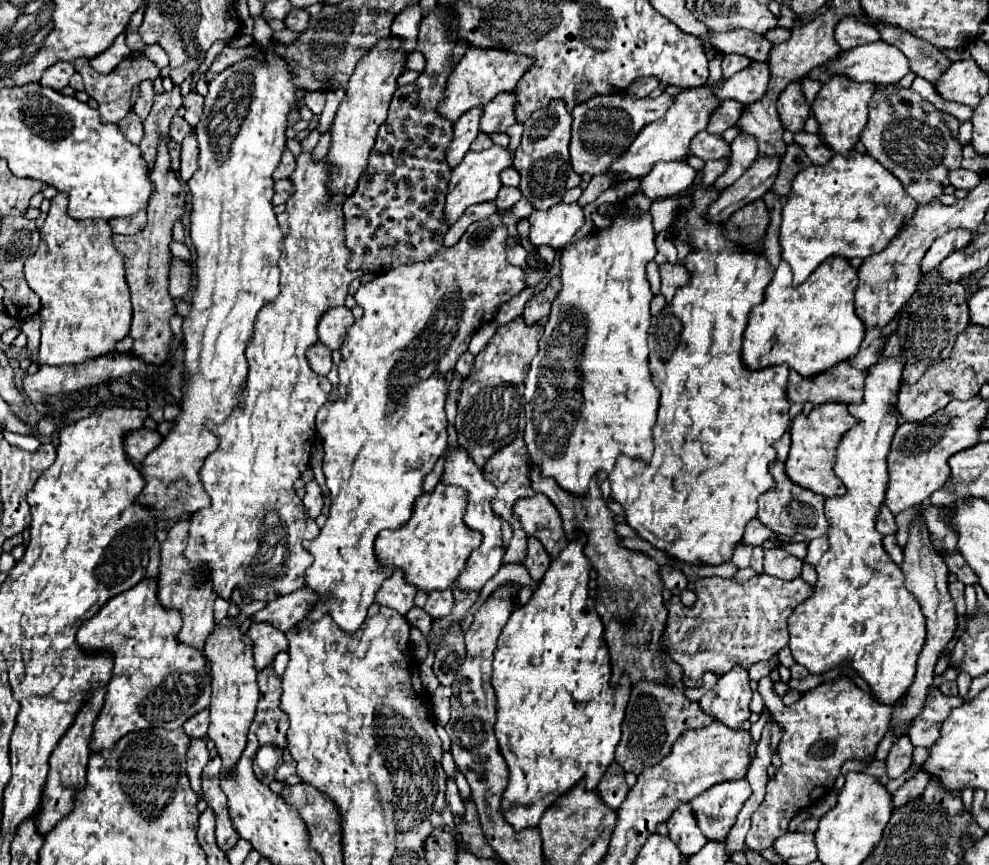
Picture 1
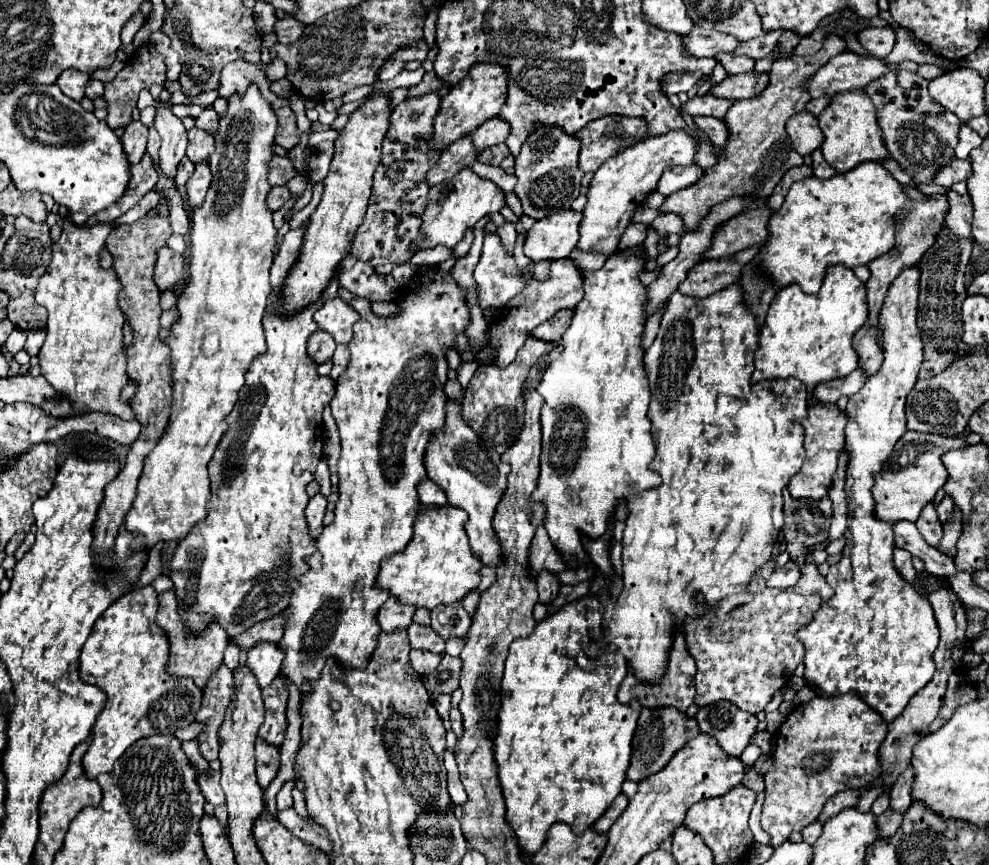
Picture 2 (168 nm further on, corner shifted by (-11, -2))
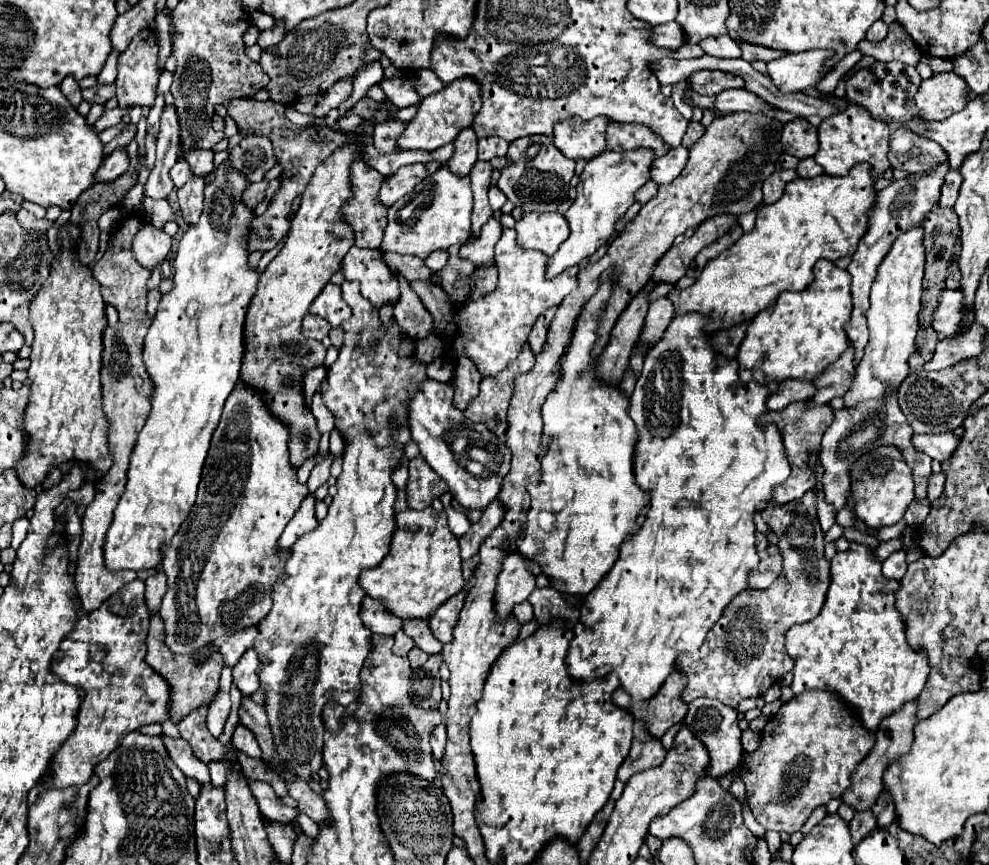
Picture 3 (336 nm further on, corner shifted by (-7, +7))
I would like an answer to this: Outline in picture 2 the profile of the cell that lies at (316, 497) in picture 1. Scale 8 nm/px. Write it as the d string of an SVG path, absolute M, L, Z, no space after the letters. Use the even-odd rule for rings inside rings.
M316 494L314 498L310 498L308 506L306 506L306 524L308 524L308 534L310 538L316 538L324 524L322 524L322 518L324 518L324 512L326 512L326 498L322 494Z

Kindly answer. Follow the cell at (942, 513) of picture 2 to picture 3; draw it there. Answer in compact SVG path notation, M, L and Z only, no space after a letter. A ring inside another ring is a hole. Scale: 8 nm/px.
M932 473L930 475L930 479L928 479L928 499L930 501L936 501L942 495L944 481L946 481L944 473Z

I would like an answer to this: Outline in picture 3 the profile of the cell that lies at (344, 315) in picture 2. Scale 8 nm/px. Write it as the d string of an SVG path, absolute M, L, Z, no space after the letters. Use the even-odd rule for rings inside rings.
M328 283L322 293L312 301L310 305L310 313L326 319L332 327L340 327L342 321L352 317L352 309L344 303L342 295L340 295L340 287Z

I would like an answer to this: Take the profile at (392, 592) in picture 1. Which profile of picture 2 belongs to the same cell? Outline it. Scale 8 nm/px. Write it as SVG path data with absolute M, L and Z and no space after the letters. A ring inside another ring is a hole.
M390 598L386 604L382 604L376 612L376 620L384 632L396 632L406 630L412 624L414 608L398 604L394 598Z

